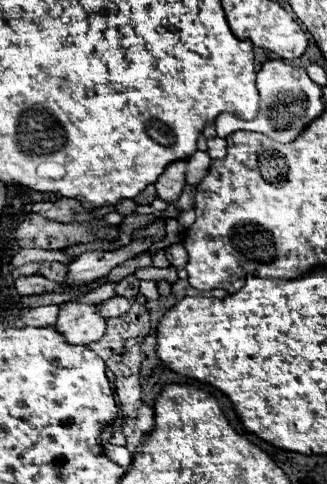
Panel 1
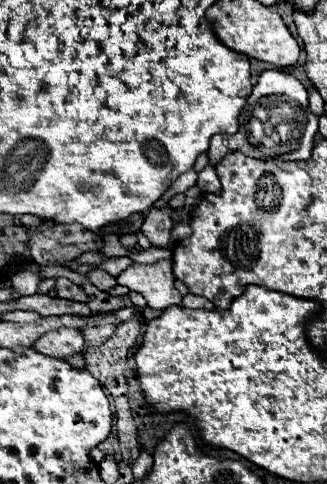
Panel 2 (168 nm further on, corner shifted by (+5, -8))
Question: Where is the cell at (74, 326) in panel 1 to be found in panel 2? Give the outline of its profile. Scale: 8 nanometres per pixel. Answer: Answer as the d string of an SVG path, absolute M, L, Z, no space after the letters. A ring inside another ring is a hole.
M59 328L55 332L43 334L33 348L39 354L51 358L67 358L71 354L79 354L83 350L83 334L75 328Z

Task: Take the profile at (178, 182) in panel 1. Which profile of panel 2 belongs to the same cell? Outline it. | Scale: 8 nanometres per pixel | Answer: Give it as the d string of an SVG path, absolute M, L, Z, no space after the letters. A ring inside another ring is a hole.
M163 208L163 210L149 210L147 218L141 226L141 232L149 238L151 246L157 248L171 248L173 246L173 238L171 238L171 216L169 216L171 208Z

